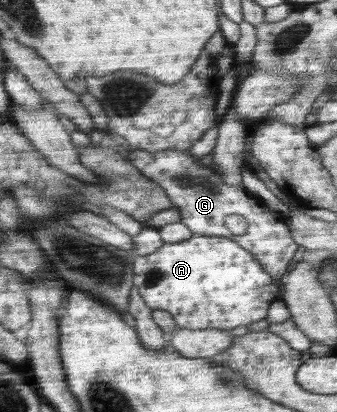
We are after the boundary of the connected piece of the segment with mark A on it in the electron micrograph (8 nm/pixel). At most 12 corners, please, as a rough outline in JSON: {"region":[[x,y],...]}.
{"region":[[192,233],[133,282],[181,328],[259,322],[279,285],[250,250]]}

